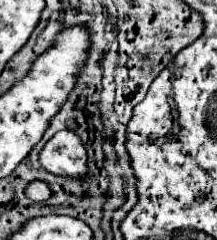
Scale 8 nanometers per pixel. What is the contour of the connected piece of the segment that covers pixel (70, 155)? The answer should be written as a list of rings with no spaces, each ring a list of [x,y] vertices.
[[[58,131],[40,153],[42,167],[55,175],[84,179],[88,173],[88,153],[74,131]]]

